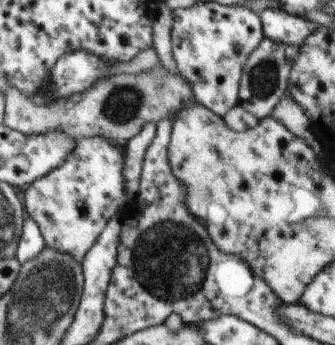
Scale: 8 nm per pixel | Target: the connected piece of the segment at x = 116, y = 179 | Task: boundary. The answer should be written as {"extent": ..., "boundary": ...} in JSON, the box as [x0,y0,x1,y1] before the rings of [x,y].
{"extent":[25,136,126,263],"boundary":[[[101,136],[83,138],[77,141],[73,153],[61,166],[28,187],[25,191],[27,213],[39,226],[45,247],[67,253],[82,263],[110,219],[126,209],[124,157],[125,145]]]}

